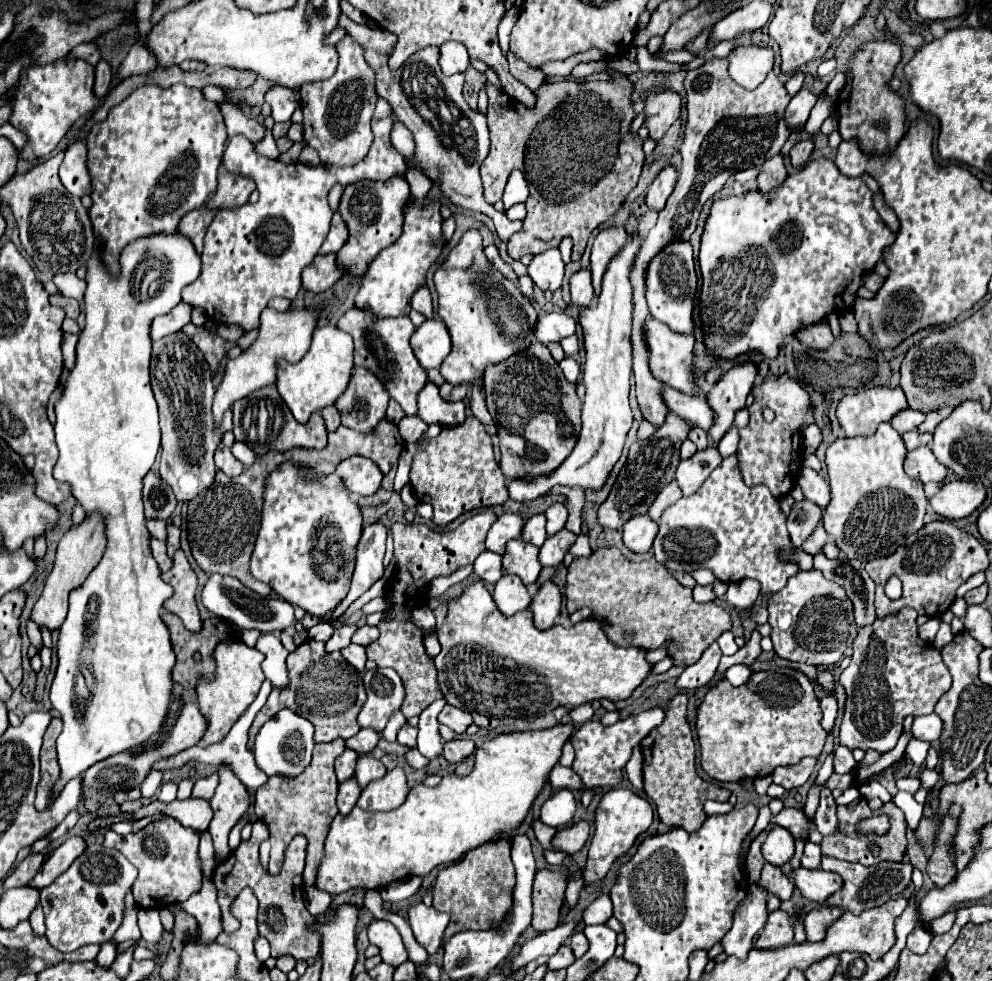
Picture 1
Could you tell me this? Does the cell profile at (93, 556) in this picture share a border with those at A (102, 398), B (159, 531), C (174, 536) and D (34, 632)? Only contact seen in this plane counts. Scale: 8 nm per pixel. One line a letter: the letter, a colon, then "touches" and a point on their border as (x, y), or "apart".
A: touches (94, 566)
B: apart
C: apart
D: touches (34, 621)

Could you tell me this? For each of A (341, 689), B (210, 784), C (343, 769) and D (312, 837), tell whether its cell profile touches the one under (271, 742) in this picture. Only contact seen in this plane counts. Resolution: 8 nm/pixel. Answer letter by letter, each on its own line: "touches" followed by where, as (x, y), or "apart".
A: touches (296, 713)
B: apart
C: apart
D: touches (299, 773)

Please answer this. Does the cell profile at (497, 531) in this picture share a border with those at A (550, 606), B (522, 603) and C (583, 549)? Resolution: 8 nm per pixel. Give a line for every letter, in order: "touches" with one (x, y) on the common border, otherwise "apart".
A: apart
B: apart
C: apart

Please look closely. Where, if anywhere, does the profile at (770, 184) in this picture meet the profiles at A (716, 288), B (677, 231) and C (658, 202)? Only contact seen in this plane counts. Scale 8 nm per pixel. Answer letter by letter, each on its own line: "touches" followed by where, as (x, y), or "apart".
A: touches (773, 189)
B: touches (769, 159)
C: apart

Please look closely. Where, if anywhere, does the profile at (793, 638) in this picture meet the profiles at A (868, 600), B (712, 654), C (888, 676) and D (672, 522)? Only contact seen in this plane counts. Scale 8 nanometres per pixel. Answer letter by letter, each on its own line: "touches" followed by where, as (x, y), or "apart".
A: touches (844, 591)
B: apart
C: touches (855, 637)
D: touches (785, 585)

